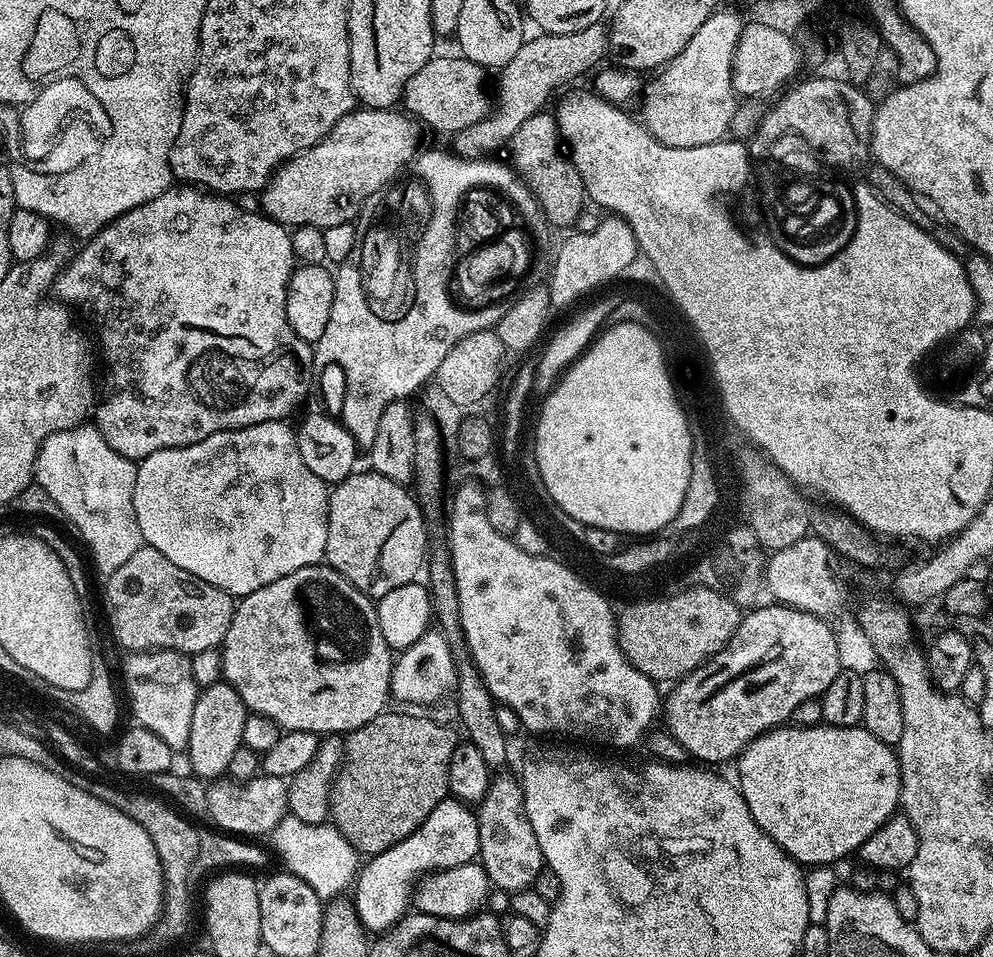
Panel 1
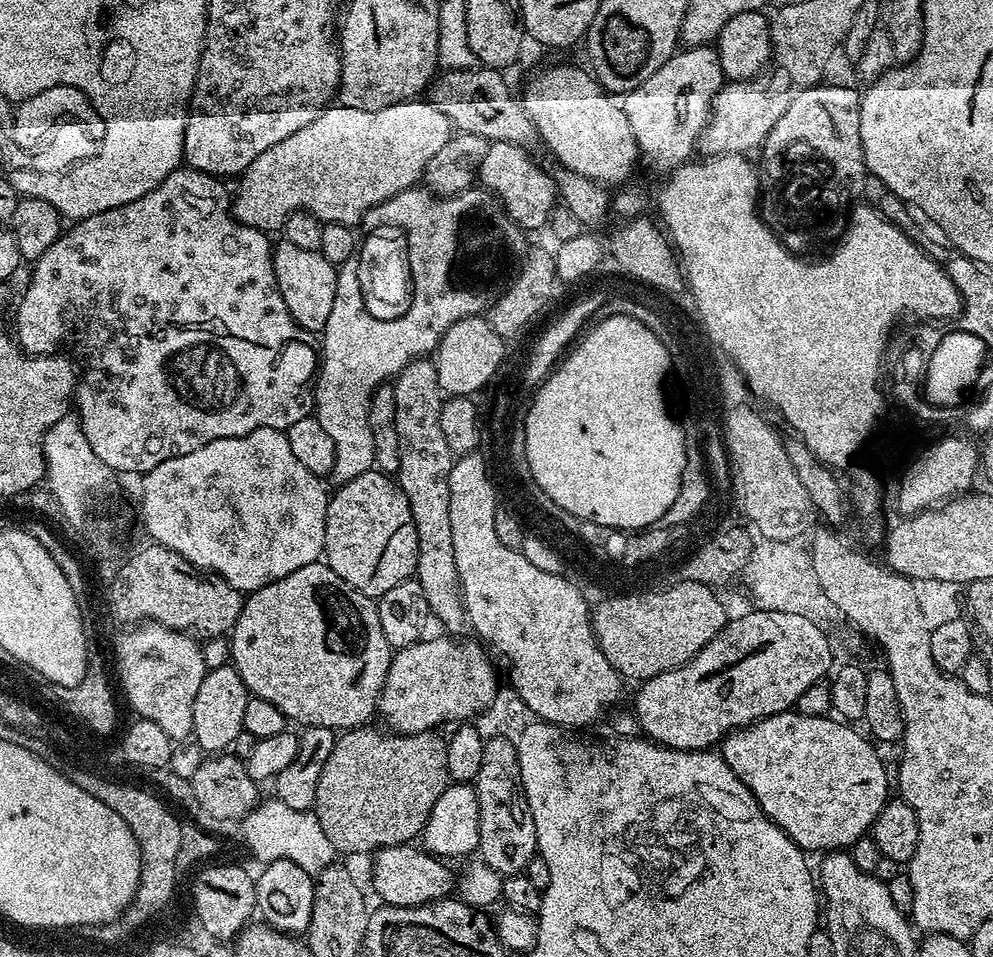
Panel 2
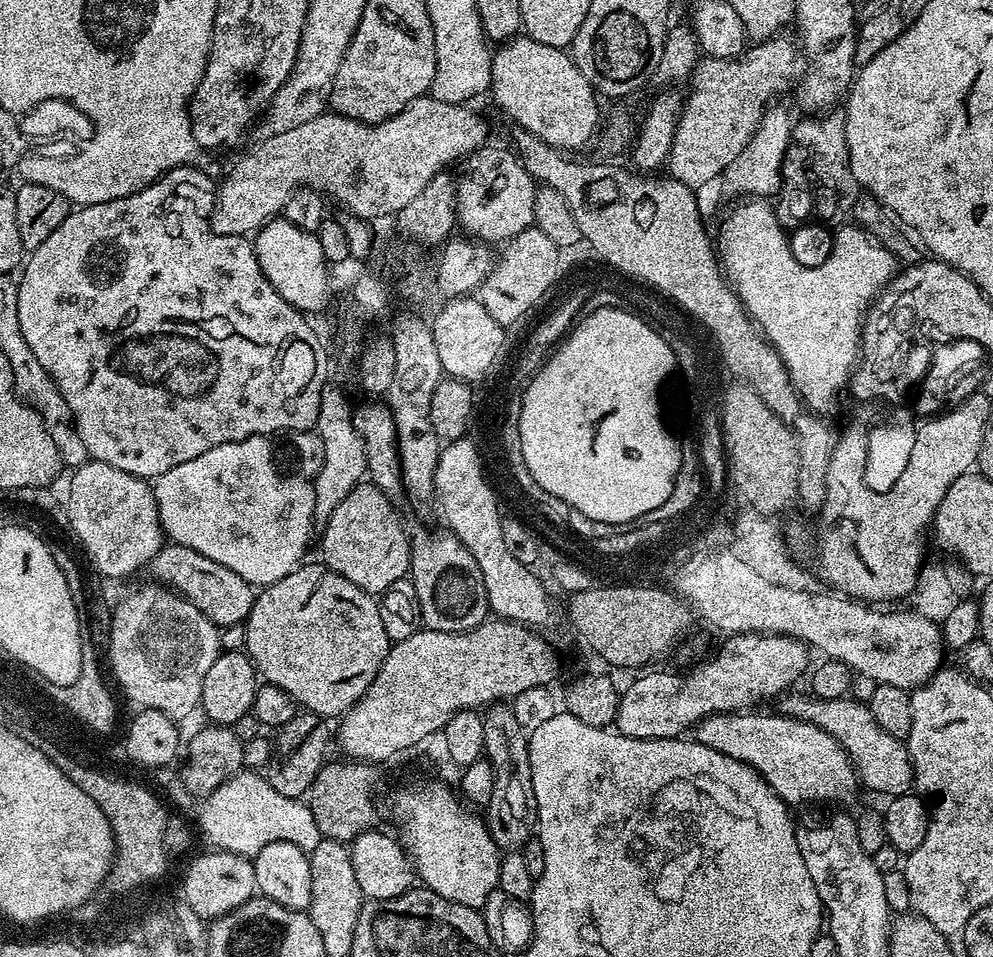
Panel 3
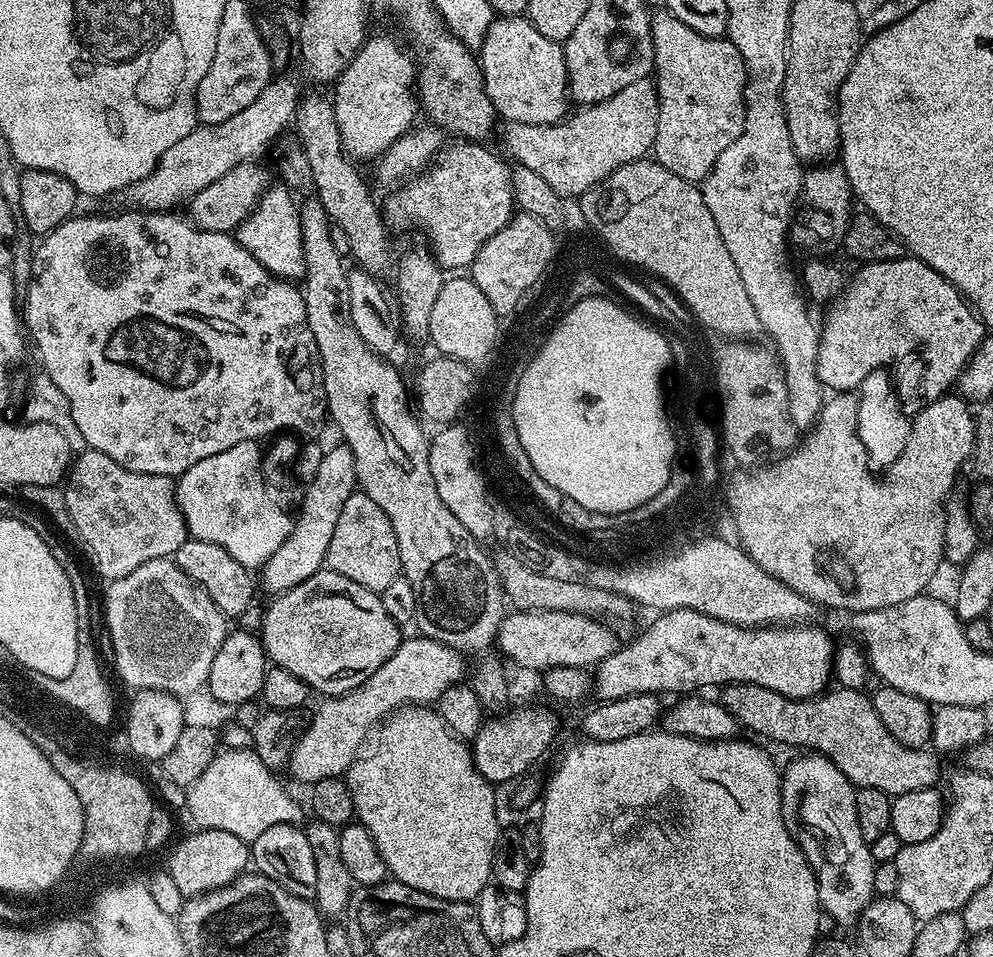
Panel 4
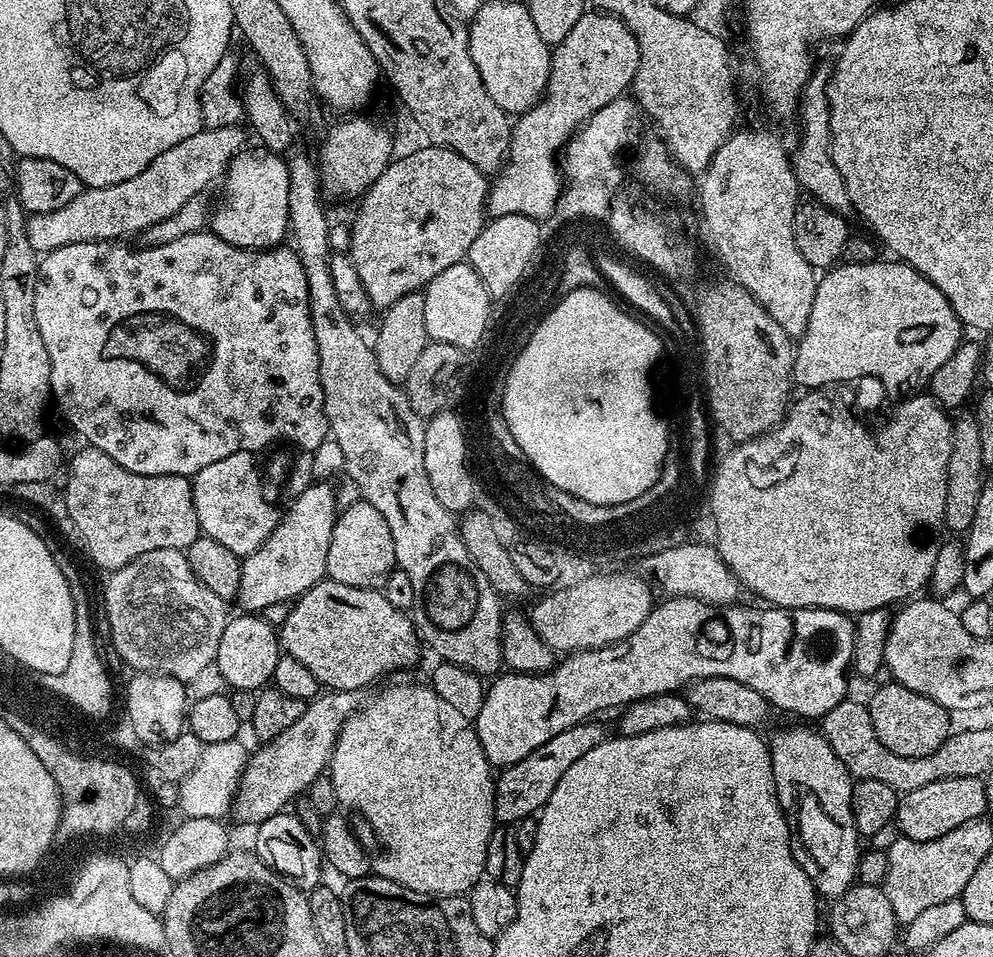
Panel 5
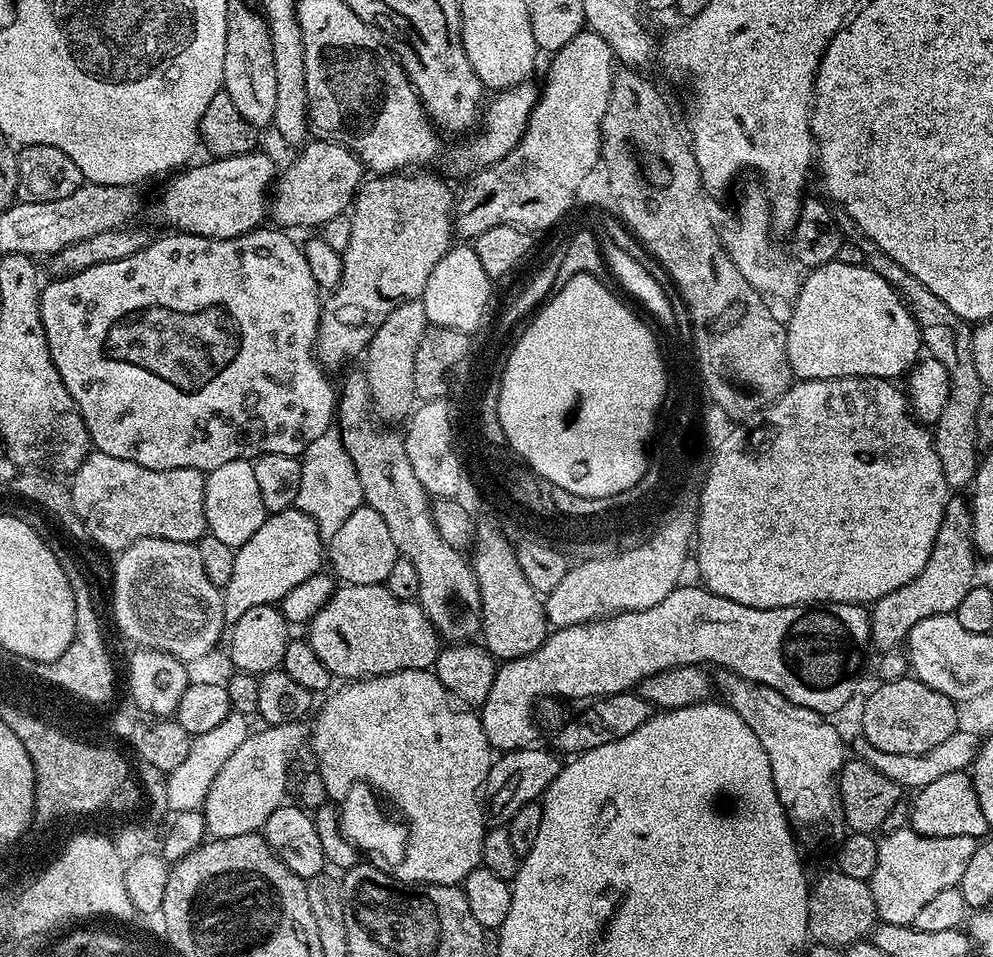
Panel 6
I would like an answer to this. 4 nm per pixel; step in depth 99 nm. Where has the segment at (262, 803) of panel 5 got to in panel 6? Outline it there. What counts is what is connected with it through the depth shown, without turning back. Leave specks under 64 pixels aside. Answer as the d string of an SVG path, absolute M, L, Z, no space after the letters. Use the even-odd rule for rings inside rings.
M301 721L261 727L261 732L249 731L246 742L226 758L226 766L218 770L218 778L204 799L202 813L209 837L221 840L234 834L260 832L266 818L285 803L290 772L288 767L300 747L305 747L310 732Z

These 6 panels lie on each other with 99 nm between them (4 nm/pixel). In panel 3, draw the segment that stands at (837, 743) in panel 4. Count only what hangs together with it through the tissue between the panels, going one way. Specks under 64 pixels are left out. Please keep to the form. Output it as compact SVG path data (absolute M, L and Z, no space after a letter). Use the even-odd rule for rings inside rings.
M789 691L779 697L779 715L793 716L795 720L810 722L826 734L830 734L848 751L861 785L864 784L872 792L885 792L885 797L905 795L913 787L912 763L907 743L899 736L886 734L878 722L874 722L874 714L867 703L851 698L818 698L807 691Z

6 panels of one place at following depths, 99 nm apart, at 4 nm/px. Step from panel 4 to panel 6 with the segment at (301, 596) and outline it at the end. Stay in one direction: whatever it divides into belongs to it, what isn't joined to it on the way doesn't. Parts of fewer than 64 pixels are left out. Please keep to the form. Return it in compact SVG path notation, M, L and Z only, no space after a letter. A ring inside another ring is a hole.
M344 584L337 587L330 602L326 602L326 606L322 606L318 614L314 614L306 631L308 645L314 650L314 654L318 654L318 658L322 658L322 666L326 666L326 670L330 670L333 677L344 682L367 680L369 676L385 676L407 668L431 669L442 647L436 627L421 610L419 603L416 600L394 598L394 594L390 594L384 584Z

